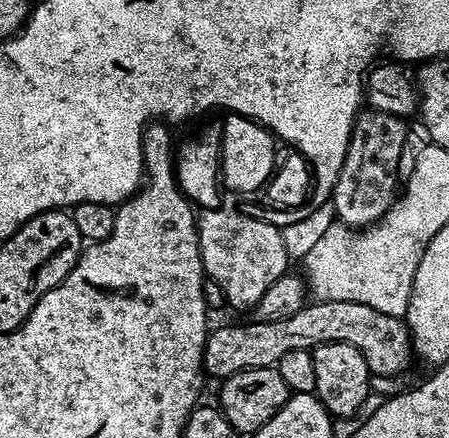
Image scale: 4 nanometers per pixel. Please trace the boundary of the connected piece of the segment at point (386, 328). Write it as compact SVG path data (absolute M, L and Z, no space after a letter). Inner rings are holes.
M324 301L309 302L298 313L290 317L282 317L282 321L266 321L258 323L248 321L244 323L232 323L229 327L220 327L209 330L208 340L204 346L204 370L209 376L211 374L216 381L229 379L234 373L242 373L246 369L262 369L263 367L276 367L286 353L294 349L311 351L313 347L321 347L323 343L349 343L362 353L369 372L373 376L387 375L389 377L399 376L399 371L408 367L408 362L414 359L412 340L408 333L407 322L403 318L387 316L372 309L369 305L356 304L354 301Z

